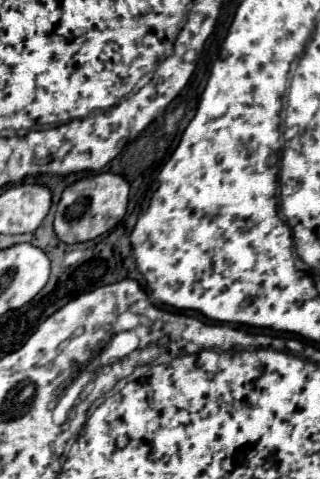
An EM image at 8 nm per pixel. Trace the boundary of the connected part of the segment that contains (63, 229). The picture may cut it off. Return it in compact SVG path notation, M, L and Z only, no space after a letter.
M114 173L90 175L86 179L76 181L74 185L68 185L62 193L62 199L58 203L56 217L54 217L56 237L60 241L72 245L72 243L92 241L108 231L112 231L126 213L128 191L130 191L128 181L122 175L114 175Z

